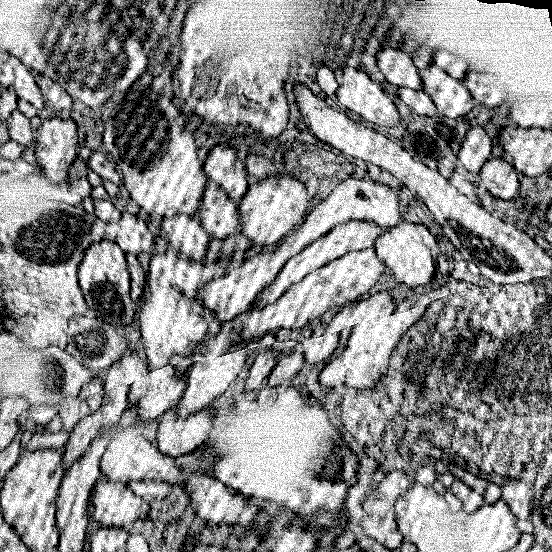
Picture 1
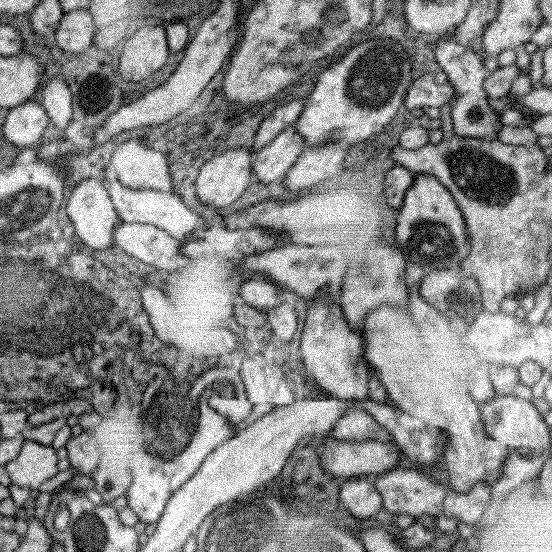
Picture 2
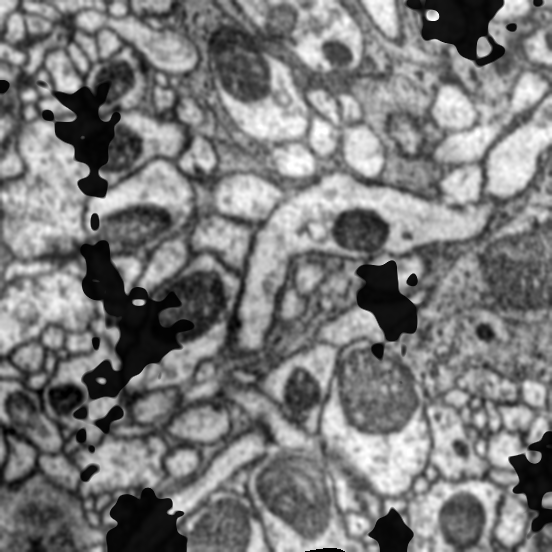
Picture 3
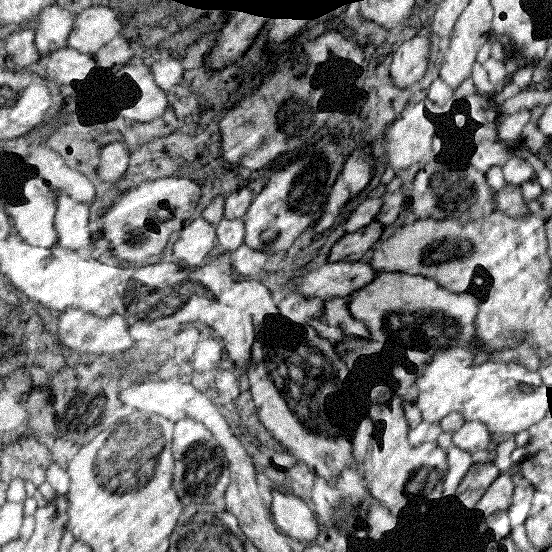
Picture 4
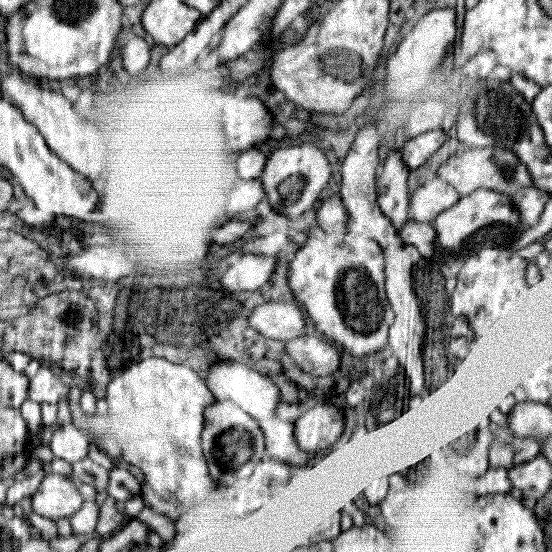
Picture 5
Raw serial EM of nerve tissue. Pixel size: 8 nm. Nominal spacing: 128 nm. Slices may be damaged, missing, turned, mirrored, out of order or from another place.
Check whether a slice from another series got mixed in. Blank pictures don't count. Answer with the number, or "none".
none

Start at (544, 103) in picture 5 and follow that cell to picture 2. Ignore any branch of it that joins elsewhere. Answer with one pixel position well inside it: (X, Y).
(508, 117)

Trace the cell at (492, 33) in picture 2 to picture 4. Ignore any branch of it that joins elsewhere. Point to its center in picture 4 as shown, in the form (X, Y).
(473, 29)

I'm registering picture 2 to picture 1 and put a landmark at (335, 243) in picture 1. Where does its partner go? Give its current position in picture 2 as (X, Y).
(176, 223)

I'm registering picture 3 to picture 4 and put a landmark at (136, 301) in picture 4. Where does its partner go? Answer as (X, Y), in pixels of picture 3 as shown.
(379, 237)

